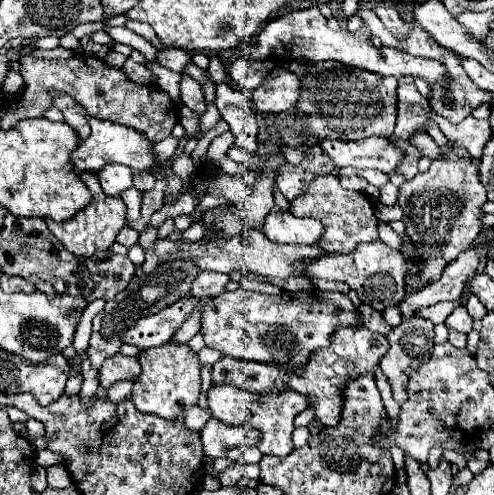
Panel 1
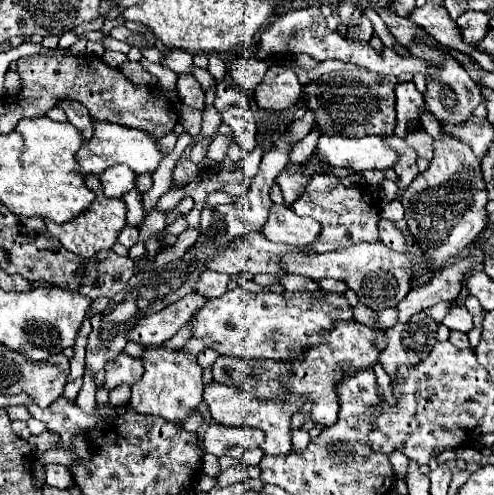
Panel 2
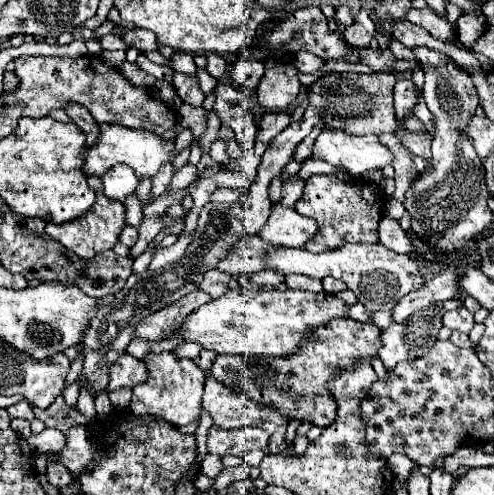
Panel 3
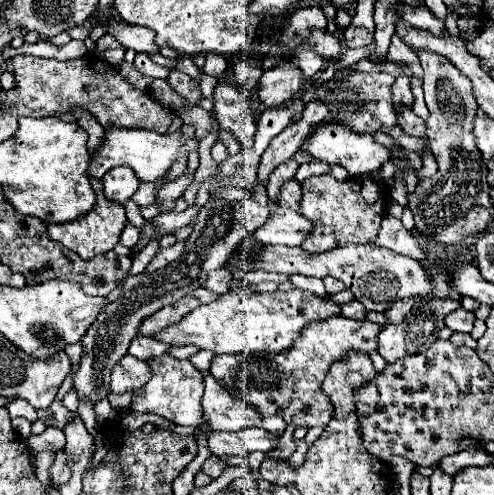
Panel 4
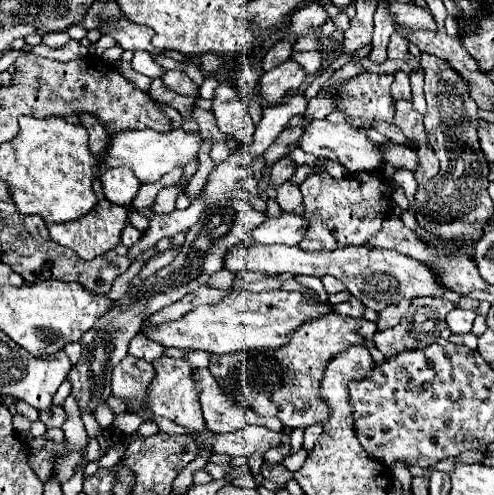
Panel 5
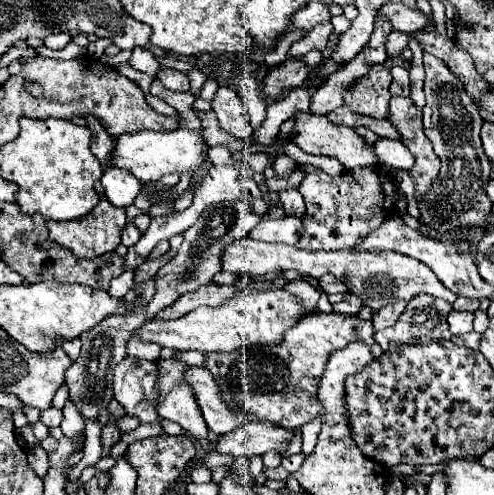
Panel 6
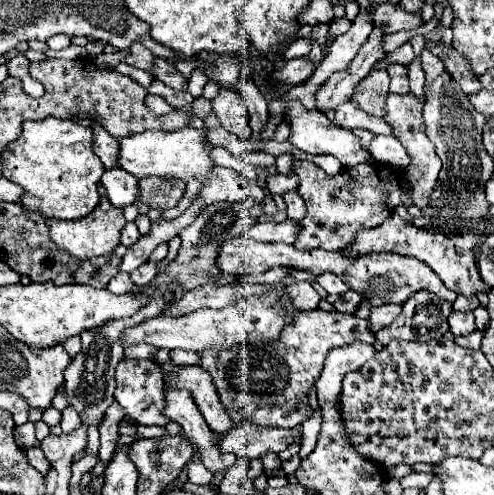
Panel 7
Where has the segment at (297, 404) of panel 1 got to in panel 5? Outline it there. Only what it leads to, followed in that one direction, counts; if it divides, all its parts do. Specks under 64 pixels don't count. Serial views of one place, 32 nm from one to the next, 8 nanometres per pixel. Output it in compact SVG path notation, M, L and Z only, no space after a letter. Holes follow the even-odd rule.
M196 370L194 372L196 380L202 386L200 394L200 404L206 420L206 428L214 434L222 432L234 432L238 428L244 428L248 424L258 424L266 426L270 430L282 432L284 424L278 418L264 418L258 416L252 408L234 402L216 382L216 378L210 374L210 370Z

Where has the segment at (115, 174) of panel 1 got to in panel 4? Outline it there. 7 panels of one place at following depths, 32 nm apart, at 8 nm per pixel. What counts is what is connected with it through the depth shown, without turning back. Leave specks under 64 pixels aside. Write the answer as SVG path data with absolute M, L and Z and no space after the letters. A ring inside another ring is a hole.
M116 166L102 176L102 184L104 184L104 196L108 200L116 200L124 204L128 198L134 196L140 180L132 172L132 168Z

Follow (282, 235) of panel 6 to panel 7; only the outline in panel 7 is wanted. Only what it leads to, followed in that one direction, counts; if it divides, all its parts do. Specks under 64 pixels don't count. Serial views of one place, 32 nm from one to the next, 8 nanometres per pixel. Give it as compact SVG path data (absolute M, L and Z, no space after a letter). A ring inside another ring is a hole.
M284 220L284 222L258 222L252 226L246 236L252 236L260 242L284 242L284 244L294 244L300 232L300 222L296 220Z

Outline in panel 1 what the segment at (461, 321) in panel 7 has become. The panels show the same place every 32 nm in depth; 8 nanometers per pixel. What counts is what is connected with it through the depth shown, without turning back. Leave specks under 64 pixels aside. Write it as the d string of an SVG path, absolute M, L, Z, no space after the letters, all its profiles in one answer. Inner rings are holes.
M462 306L462 308L456 308L448 318L446 318L446 322L444 322L448 328L454 328L454 330L458 330L458 332L464 332L464 334L468 334L470 330L472 330L472 318L470 318L470 314L468 314L468 310Z

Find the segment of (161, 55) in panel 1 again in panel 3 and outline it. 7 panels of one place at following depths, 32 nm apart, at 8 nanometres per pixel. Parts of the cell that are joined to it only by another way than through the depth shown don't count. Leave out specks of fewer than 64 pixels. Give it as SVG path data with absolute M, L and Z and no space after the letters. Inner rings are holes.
M172 54L172 58L170 58L170 64L168 64L174 72L186 72L186 74L196 74L196 64L194 64L194 60L192 60L192 56L190 54Z

